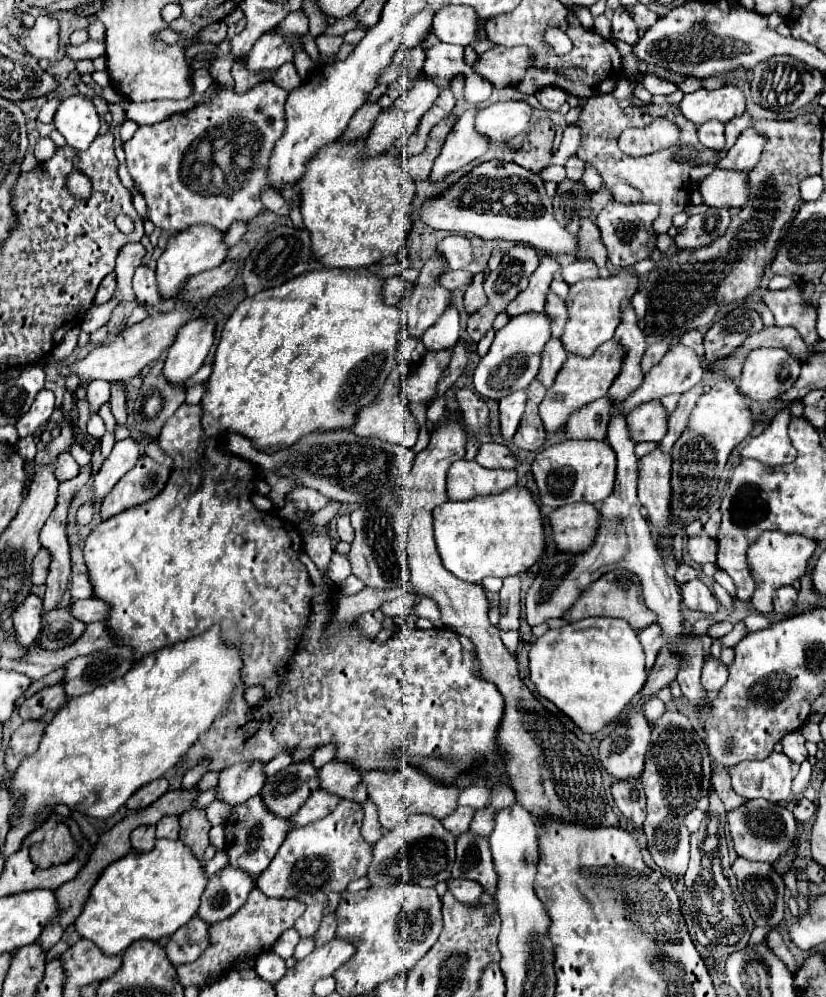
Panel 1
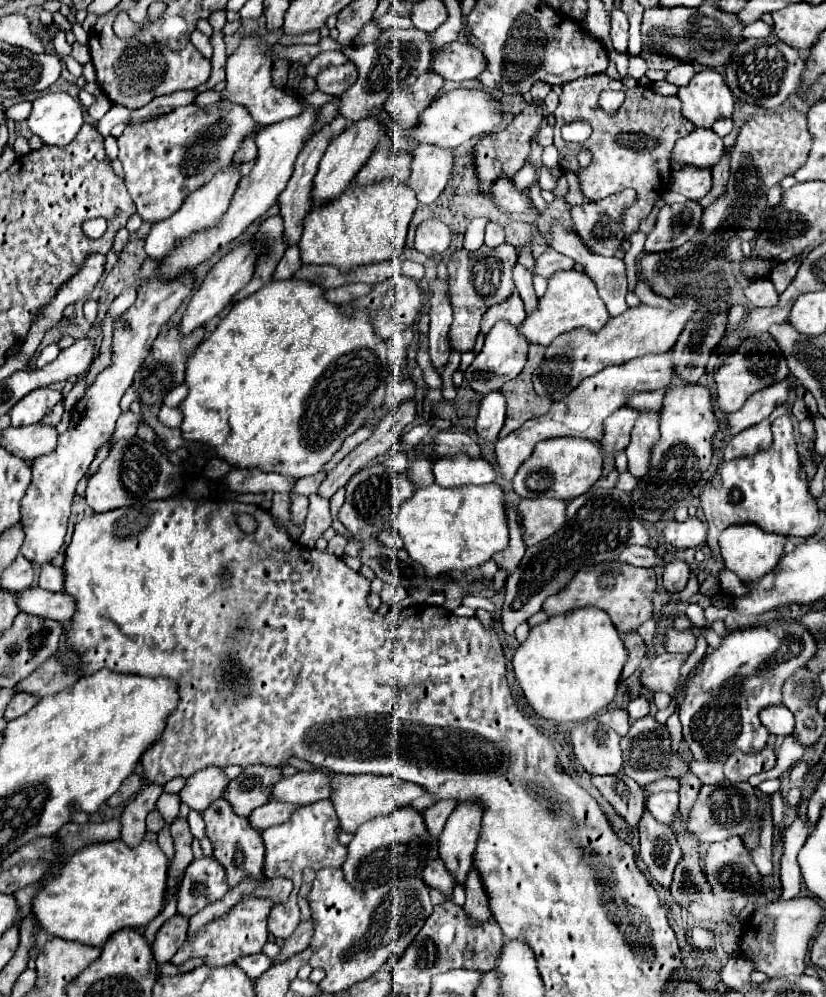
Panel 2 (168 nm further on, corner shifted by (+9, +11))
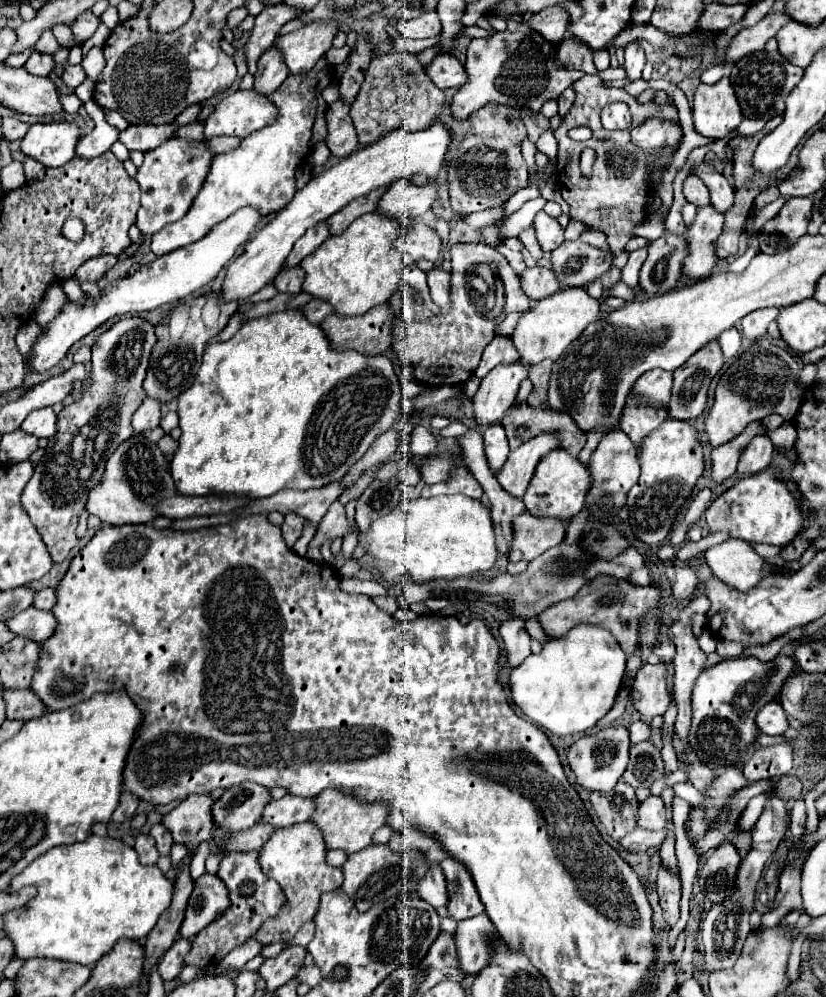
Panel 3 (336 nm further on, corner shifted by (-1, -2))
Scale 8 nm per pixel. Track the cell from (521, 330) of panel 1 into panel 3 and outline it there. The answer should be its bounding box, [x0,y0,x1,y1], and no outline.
[473,363,529,423]

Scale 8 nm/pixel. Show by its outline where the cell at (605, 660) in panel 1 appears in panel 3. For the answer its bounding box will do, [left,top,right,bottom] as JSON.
[511,625,627,735]

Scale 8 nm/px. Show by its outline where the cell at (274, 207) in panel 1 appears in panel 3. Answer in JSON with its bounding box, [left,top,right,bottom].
[273,265,305,293]

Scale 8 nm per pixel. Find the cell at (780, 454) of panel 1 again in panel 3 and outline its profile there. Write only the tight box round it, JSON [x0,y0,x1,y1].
[737,435,773,475]

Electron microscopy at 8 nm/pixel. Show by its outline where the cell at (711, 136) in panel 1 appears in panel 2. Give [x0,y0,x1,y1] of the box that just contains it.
[671,128,723,170]

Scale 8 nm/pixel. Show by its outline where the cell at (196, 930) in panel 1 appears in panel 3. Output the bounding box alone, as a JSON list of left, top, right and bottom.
[159,937,191,981]

